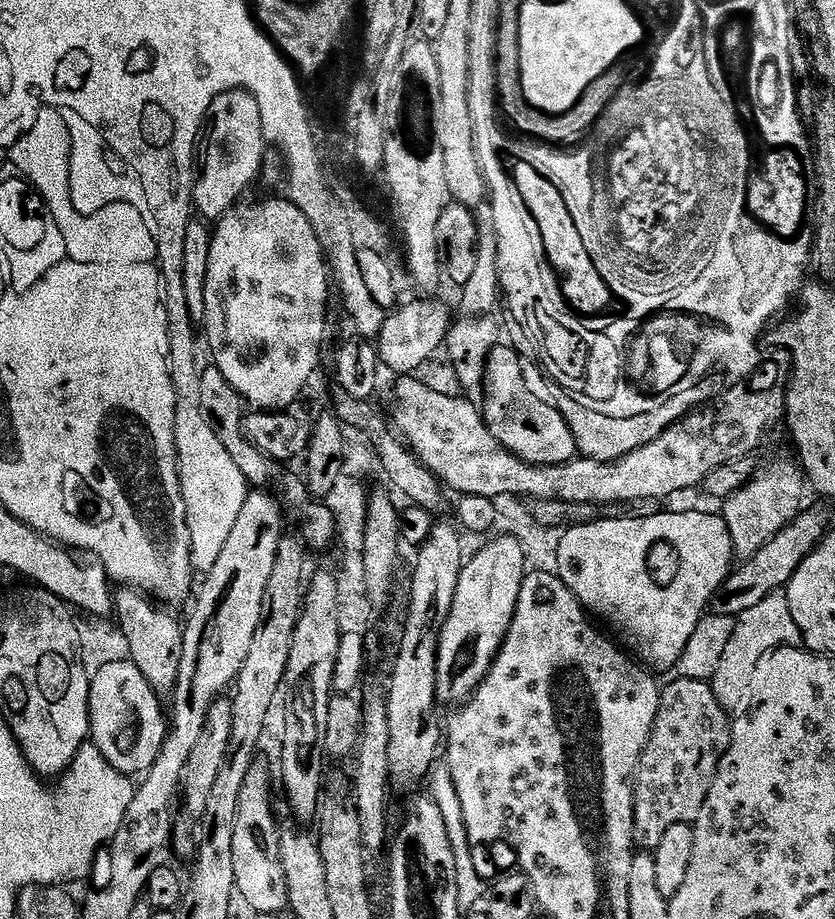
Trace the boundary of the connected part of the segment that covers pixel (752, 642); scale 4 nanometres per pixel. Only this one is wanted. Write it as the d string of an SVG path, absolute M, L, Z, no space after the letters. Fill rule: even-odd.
M783 591L770 593L756 606L746 610L737 619L734 634L722 653L722 663L718 666L718 674L714 674L710 682L720 705L729 710L735 710L739 704L743 705L751 693L752 675L756 672L762 657L776 648L801 647L803 642L802 634L790 614L790 602Z

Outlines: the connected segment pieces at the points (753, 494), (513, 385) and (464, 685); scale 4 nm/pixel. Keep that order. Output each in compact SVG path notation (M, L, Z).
M772 460L765 468L757 467L751 480L724 501L723 518L730 530L732 554L737 561L754 558L770 538L783 532L801 515L806 477L797 461Z
M506 346L493 349L484 372L483 385L484 420L488 423L490 434L494 434L494 438L498 438L506 450L528 464L565 464L568 460L577 459L576 443L570 426L562 414L554 410L554 406L546 406L546 402L539 400L535 392L528 389L520 356L514 349Z
M493 535L489 544L464 561L449 617L441 628L437 646L437 694L441 705L459 706L478 690L492 669L504 644L518 606L518 594L526 575L519 542L506 535Z

